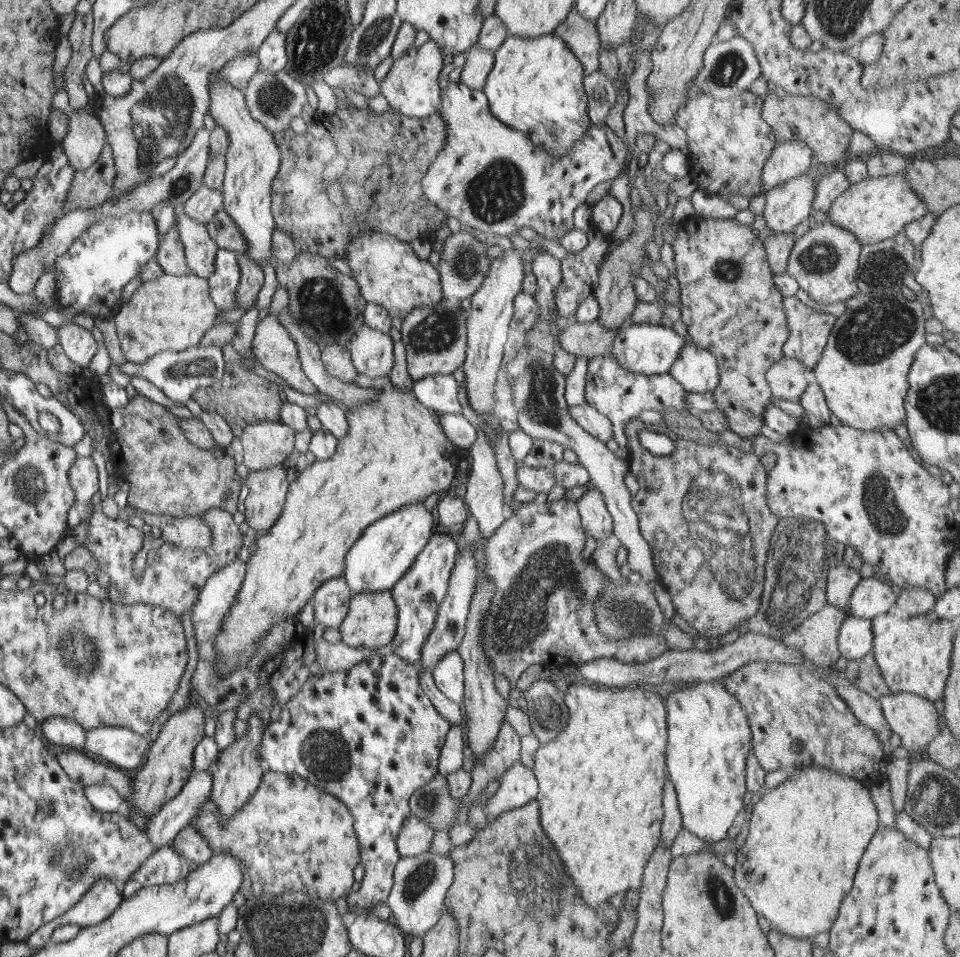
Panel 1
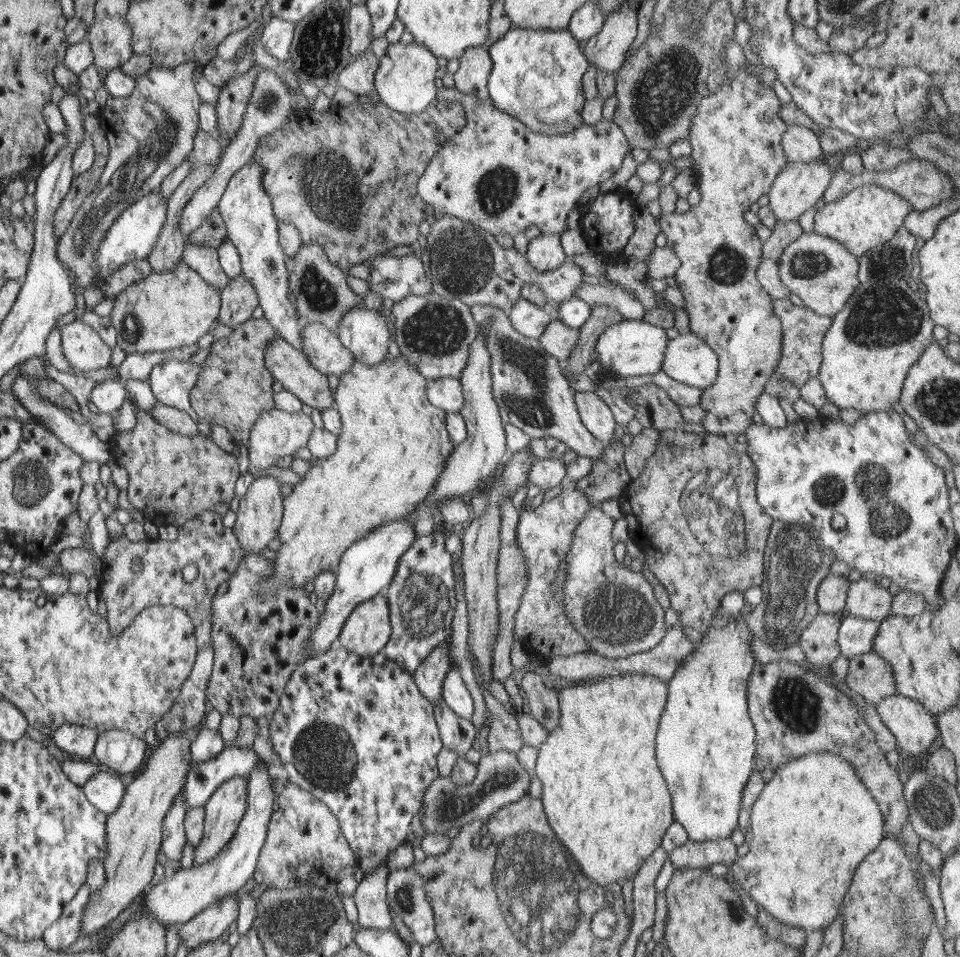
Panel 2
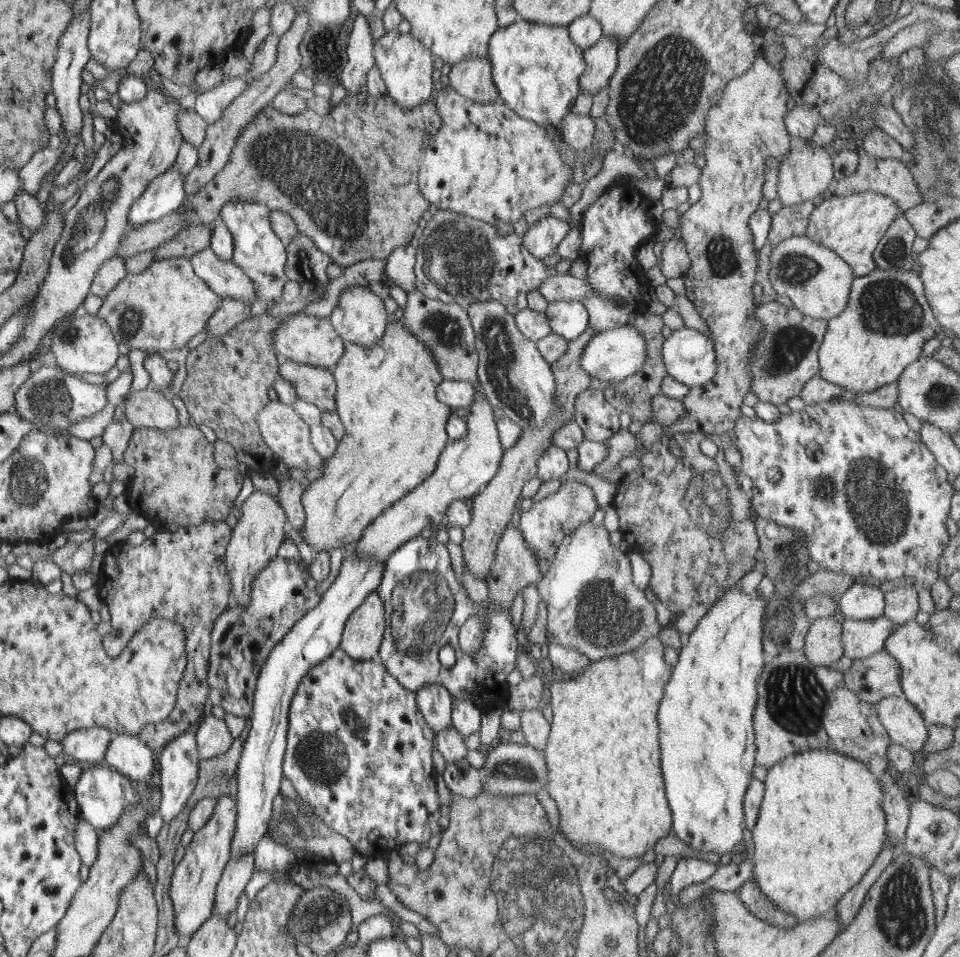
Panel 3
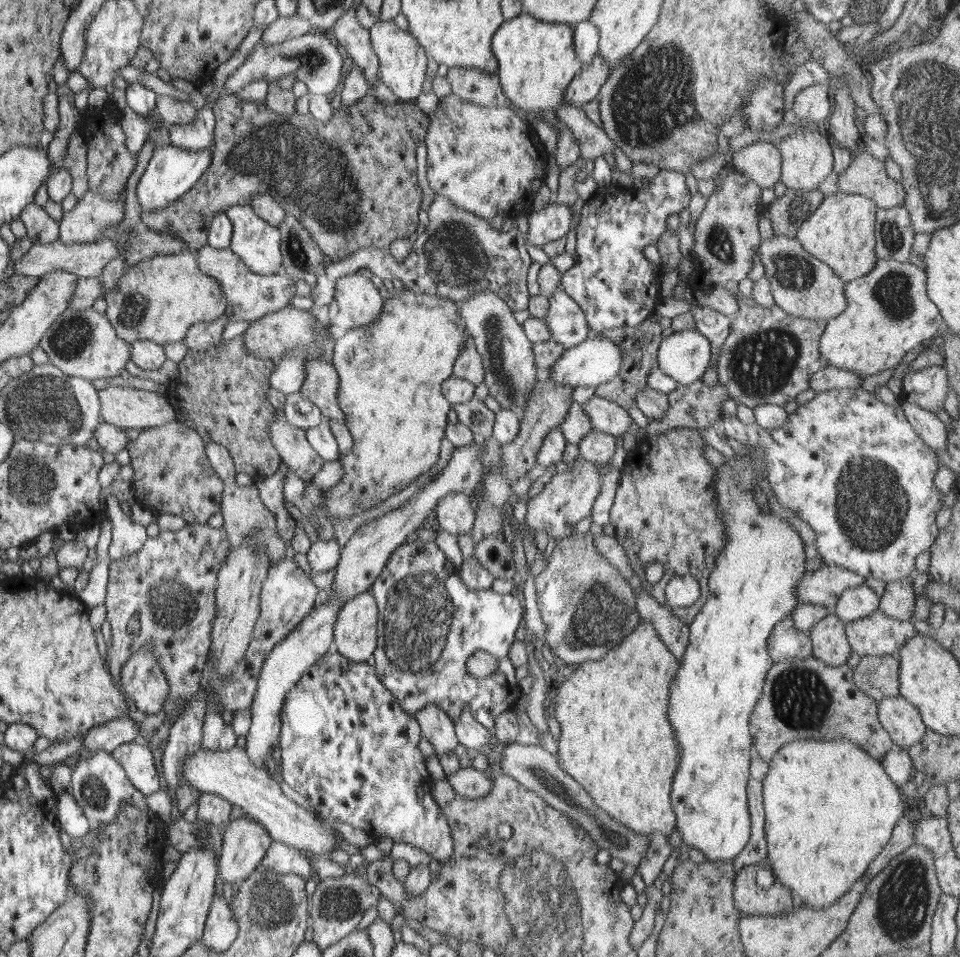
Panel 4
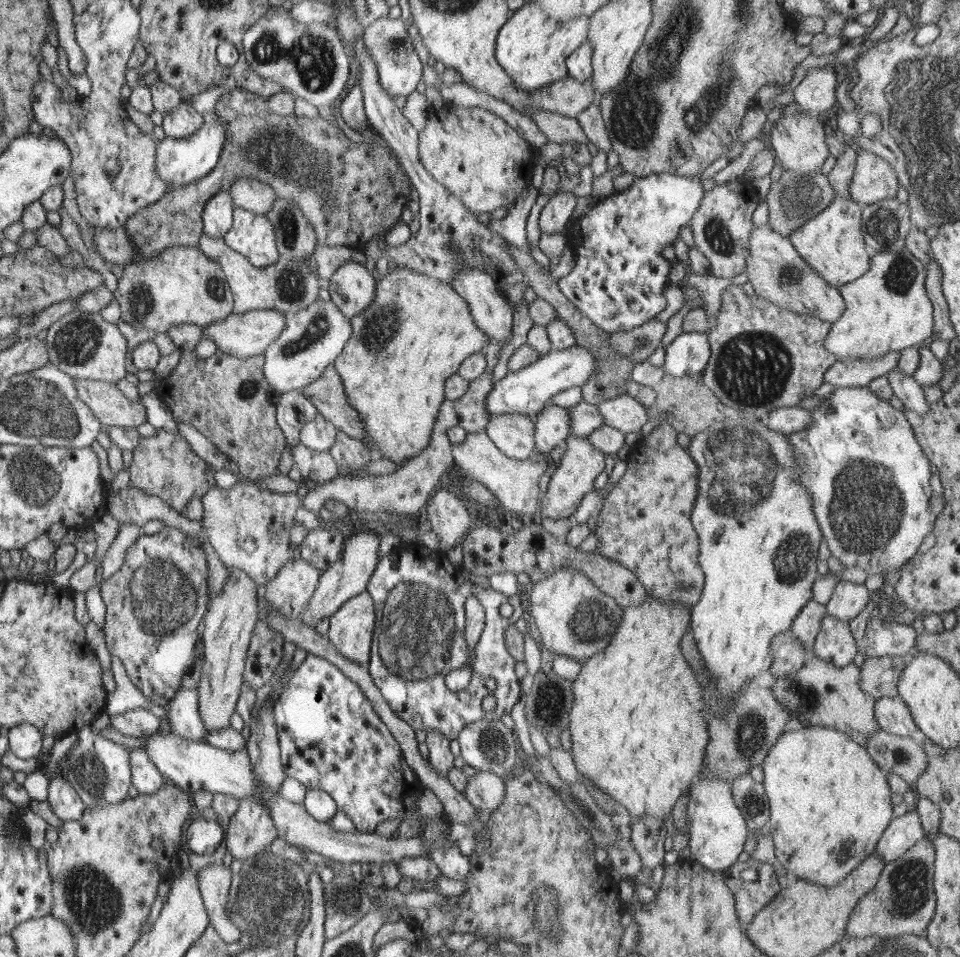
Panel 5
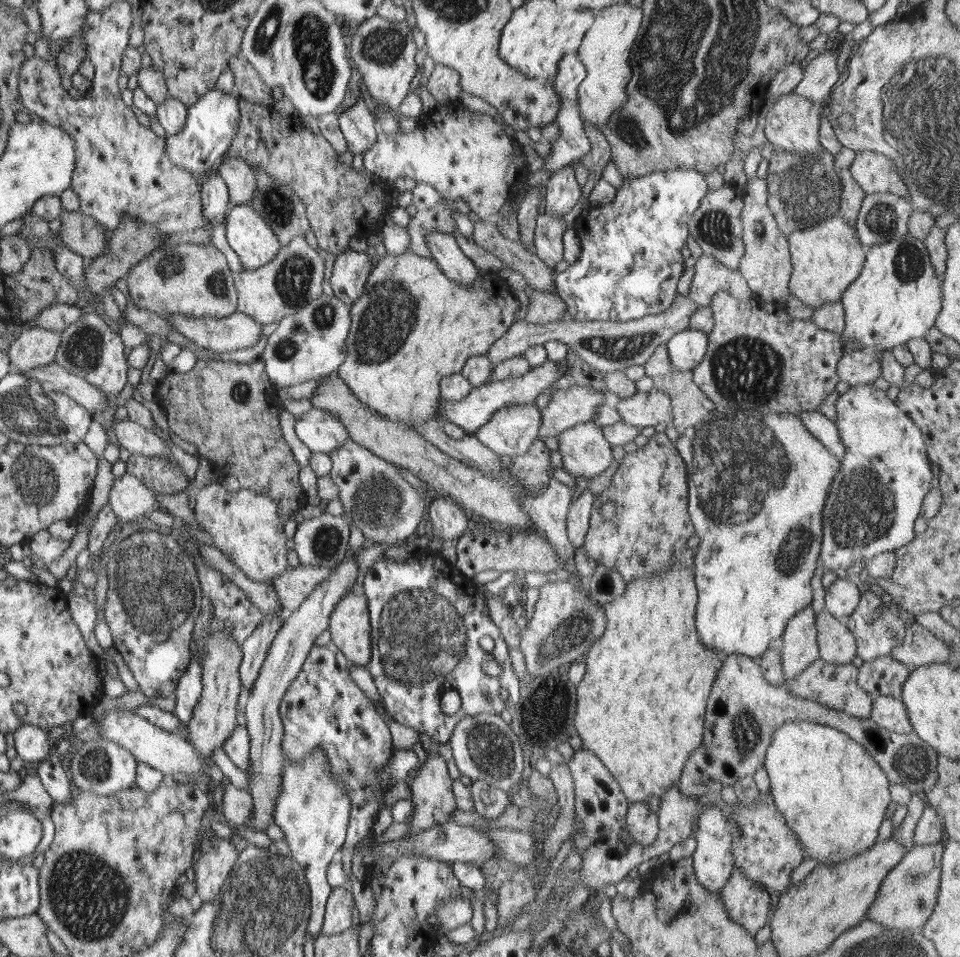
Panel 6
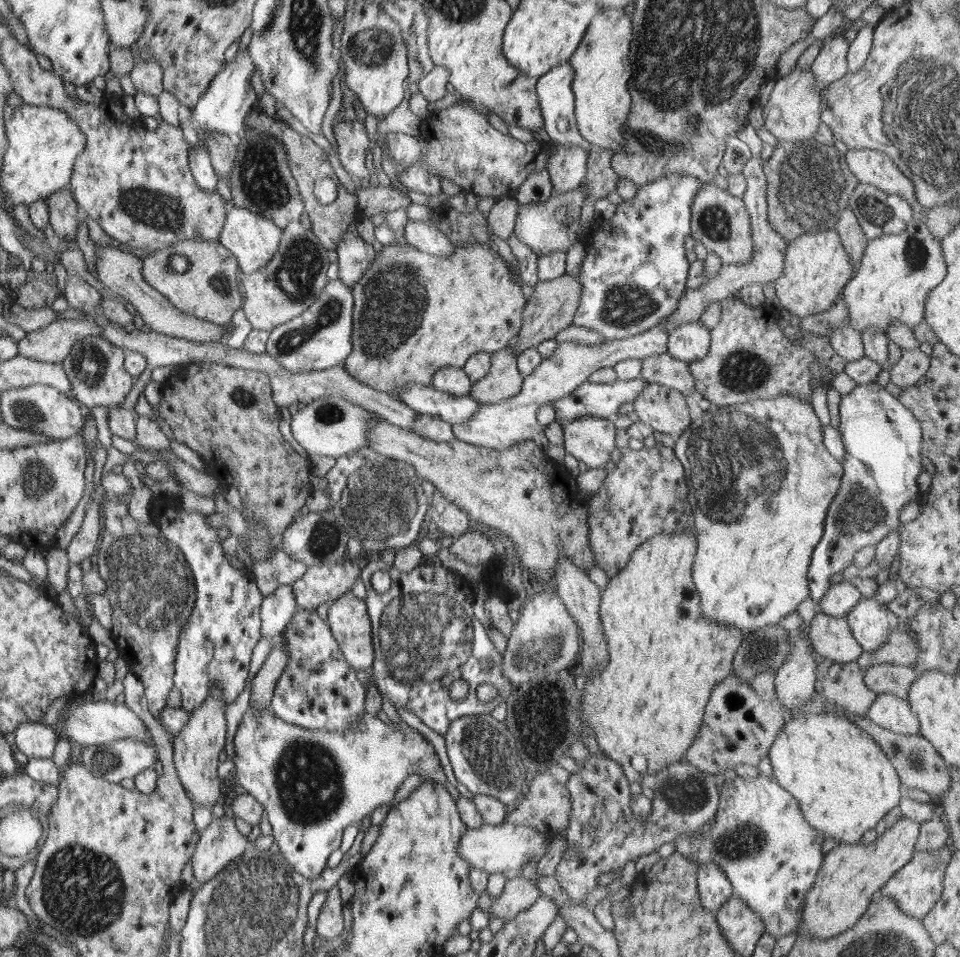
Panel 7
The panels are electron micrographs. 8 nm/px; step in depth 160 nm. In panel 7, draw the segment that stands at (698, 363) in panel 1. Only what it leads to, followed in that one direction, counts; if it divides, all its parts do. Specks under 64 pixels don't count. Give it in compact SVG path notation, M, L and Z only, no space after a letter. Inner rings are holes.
M686 322L669 331L666 352L673 358L689 363L703 358L710 343L710 329L700 322Z

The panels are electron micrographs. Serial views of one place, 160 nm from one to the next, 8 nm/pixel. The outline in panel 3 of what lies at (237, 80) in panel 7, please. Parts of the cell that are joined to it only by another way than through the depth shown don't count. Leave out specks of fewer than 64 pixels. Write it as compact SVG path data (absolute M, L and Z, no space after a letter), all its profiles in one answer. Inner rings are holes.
M173 165L156 176L130 207L129 224L135 227L161 220L162 216L183 204L186 198L182 185L184 178L180 172L176 172Z

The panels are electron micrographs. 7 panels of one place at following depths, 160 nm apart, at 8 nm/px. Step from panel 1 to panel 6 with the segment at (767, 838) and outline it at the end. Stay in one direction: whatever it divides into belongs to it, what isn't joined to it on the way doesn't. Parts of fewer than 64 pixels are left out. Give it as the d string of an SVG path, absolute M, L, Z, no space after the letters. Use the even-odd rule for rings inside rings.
M813 721L785 722L773 731L763 765L776 811L800 842L805 857L815 858L820 864L836 864L867 850L877 840L877 830L890 800L890 783L873 757L850 736Z

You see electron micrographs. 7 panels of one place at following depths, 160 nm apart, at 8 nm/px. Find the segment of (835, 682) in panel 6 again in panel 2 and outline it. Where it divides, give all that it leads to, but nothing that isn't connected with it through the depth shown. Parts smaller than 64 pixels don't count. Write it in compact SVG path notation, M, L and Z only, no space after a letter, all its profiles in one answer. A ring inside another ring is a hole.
M785 657L753 665L746 682L747 712L755 731L752 765L759 771L777 767L811 752L837 754L856 771L863 786L878 804L885 822L883 832L896 840L901 826L908 821L902 795L902 779L886 764L872 730L862 721L855 703L834 685L812 672L803 670Z

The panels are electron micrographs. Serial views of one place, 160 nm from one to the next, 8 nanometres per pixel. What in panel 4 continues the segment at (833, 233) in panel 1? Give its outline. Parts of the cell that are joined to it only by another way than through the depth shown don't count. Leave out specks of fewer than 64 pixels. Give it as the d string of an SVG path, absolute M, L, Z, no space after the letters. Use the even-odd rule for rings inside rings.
M776 238L761 240L758 249L764 277L769 282L774 304L785 313L811 320L835 318L846 307L844 286L833 269L822 260L808 253L794 238Z

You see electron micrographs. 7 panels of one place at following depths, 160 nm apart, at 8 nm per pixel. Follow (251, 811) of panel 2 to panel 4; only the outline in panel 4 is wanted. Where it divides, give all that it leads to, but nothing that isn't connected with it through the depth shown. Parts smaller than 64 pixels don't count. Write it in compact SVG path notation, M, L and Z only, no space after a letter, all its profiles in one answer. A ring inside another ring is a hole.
M335 593L328 595L329 599L313 607L293 628L285 638L267 654L261 666L261 674L257 680L257 690L250 705L250 725L245 735L244 749L251 764L257 768L265 769L264 762L271 758L273 746L278 744L280 736L280 712L282 711L285 696L295 688L302 675L310 670L312 664L320 661L321 656L327 652L329 644L334 640L334 627L338 612L342 610L343 602Z

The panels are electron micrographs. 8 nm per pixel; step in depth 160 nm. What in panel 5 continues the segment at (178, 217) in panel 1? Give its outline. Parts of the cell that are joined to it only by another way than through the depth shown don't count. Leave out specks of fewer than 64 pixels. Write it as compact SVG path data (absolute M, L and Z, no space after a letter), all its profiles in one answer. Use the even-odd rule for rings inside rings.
M203 233L200 236L198 249L207 257L220 264L234 293L234 311L232 314L243 314L255 309L277 309L285 314L294 313L317 300L317 279L307 271L306 260L285 260L279 257L277 264L255 268L242 254L231 250L222 237L211 238Z

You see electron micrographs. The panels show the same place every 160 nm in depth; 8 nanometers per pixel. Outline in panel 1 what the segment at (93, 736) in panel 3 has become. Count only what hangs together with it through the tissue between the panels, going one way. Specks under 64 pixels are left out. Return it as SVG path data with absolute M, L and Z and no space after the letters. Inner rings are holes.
M58 716L49 717L42 719L38 729L43 731L44 738L52 746L66 750L83 750L85 730L74 720Z

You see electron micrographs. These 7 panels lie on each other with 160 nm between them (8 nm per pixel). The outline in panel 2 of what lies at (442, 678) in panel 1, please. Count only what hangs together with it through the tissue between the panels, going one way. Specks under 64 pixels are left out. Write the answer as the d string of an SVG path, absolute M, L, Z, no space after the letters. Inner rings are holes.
M451 667L443 677L442 700L458 717L470 719L473 703L457 669L457 667Z

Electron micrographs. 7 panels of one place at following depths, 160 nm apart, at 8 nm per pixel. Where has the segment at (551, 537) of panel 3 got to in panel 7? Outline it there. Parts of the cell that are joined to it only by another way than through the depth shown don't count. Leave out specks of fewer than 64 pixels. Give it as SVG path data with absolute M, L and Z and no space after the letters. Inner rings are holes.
M583 416L562 426L562 445L567 454L576 461L582 462L589 469L602 468L609 461L609 455L615 451L614 425L612 419Z

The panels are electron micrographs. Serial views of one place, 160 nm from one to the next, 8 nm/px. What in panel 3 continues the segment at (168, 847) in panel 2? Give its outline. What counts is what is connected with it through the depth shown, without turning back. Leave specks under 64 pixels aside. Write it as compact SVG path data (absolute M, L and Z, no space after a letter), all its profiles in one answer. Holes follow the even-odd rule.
M194 731L182 732L175 739L170 740L156 756L159 765L157 770L157 773L159 773L159 790L162 794L158 813L161 815L162 822L168 824L170 820L174 820L182 812L196 786L198 763L201 762L201 758L198 756L198 745L194 737Z

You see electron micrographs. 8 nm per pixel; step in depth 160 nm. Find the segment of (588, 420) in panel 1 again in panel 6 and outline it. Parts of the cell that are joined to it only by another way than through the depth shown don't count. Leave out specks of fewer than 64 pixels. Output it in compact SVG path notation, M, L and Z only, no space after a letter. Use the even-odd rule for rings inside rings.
M653 388L648 392L635 392L617 403L618 411L625 417L621 422L639 430L659 423L666 426L671 421L669 401L663 391Z

